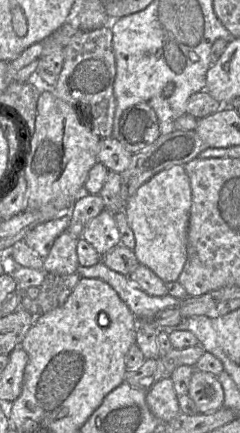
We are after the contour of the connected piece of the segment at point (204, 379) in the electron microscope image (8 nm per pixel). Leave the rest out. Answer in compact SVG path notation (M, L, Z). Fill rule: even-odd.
M196 368L191 376L187 395L200 414L212 413L224 406L223 387L218 378Z

